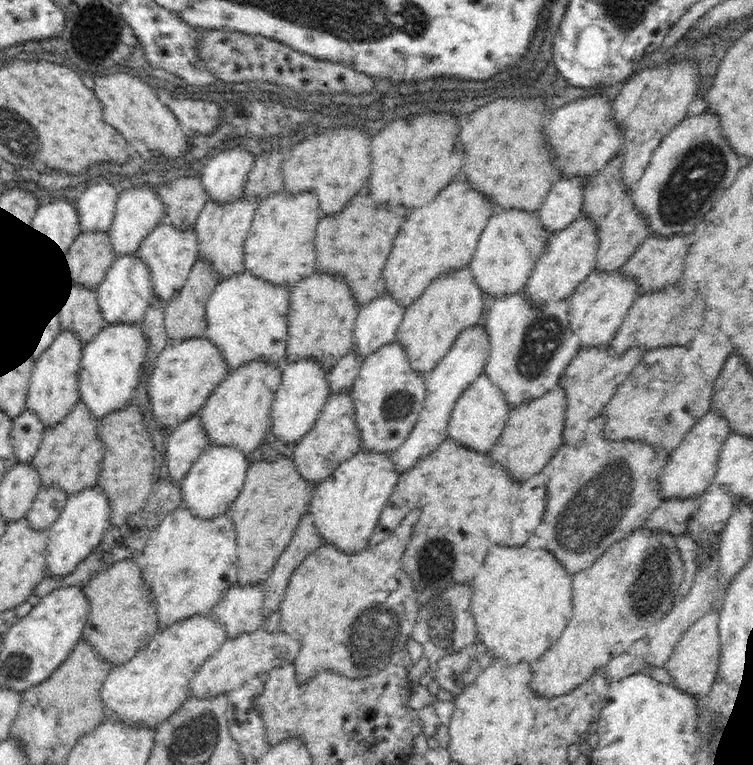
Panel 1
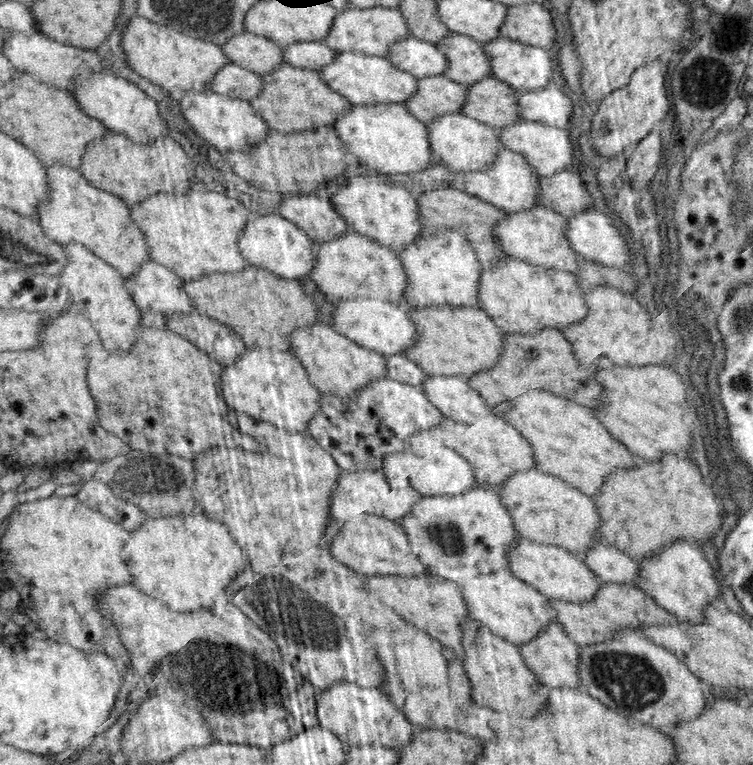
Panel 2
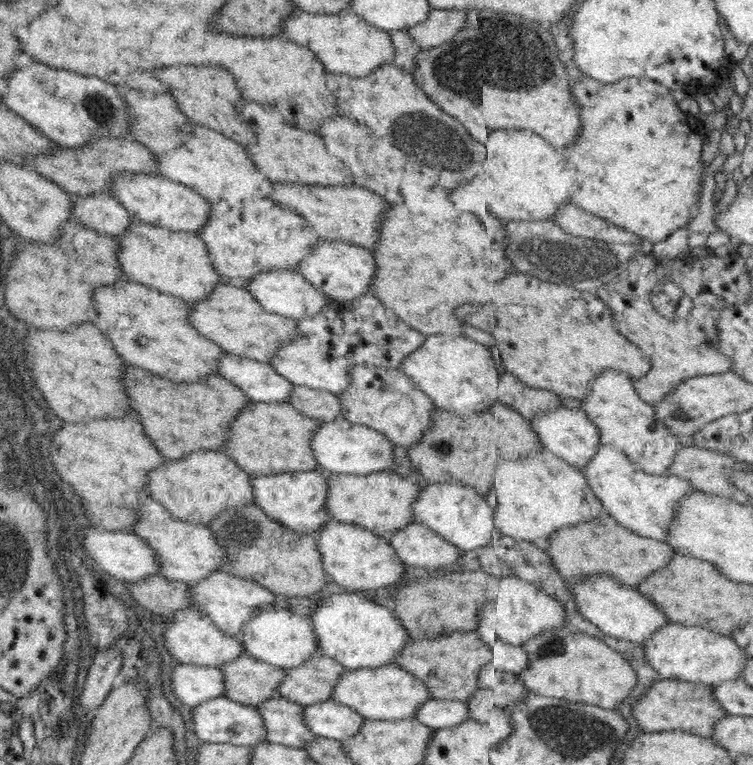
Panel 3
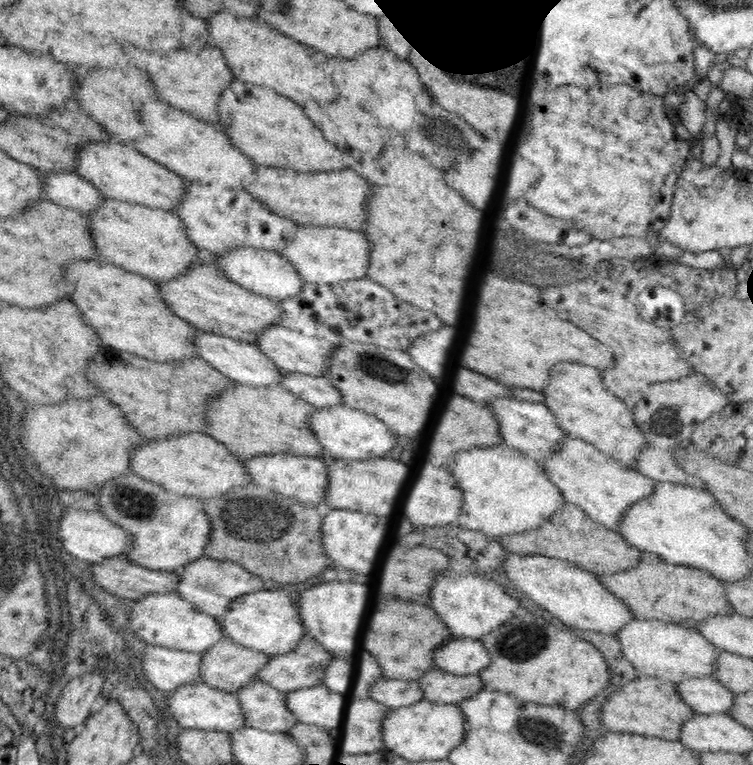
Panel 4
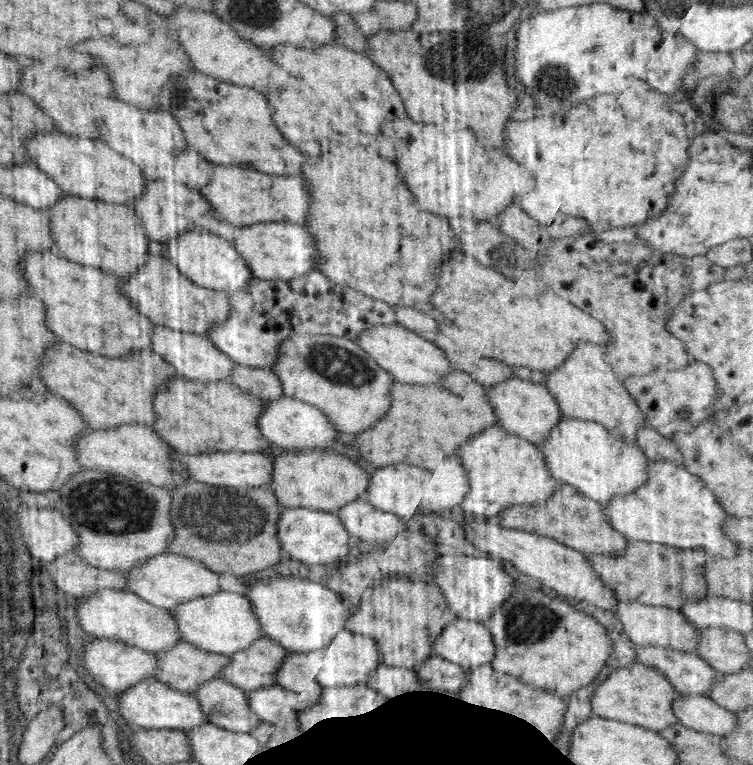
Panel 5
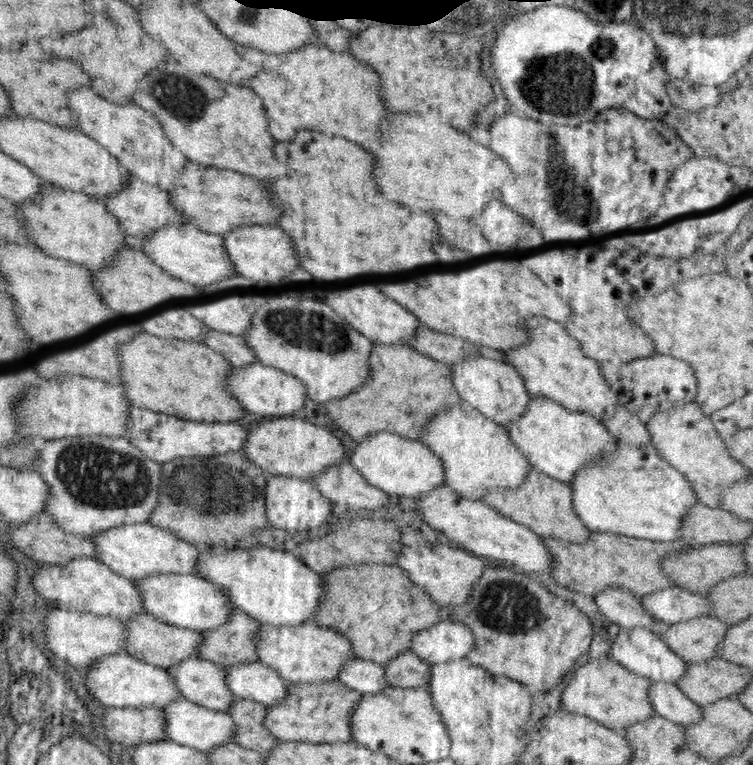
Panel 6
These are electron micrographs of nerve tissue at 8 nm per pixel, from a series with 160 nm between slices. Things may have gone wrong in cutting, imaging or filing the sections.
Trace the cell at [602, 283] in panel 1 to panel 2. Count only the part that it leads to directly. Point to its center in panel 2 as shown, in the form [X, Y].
[511, 609]

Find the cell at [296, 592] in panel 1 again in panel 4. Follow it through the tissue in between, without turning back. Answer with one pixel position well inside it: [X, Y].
[500, 328]

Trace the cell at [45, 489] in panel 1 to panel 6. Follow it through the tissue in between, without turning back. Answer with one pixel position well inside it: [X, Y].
[444, 641]

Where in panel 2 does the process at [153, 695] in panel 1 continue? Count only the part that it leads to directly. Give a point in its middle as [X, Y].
[72, 212]

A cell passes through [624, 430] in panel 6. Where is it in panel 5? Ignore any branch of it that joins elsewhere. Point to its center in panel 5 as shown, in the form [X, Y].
[657, 448]

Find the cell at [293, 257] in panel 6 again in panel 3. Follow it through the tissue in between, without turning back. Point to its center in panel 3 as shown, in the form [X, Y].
[345, 272]

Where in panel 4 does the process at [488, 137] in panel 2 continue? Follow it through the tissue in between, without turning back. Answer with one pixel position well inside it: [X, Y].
[267, 621]

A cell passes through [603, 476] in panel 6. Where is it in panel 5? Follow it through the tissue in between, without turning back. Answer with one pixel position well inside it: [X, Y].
[674, 508]

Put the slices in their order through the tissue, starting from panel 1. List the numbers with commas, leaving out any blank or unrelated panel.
1, 2, 3, 4, 5, 6

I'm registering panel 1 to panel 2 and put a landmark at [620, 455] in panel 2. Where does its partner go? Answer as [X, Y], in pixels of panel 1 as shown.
[475, 155]

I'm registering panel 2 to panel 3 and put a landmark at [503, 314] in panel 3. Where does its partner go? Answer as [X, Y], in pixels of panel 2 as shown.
[236, 435]

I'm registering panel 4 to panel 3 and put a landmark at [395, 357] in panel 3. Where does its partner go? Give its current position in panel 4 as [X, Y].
[422, 353]

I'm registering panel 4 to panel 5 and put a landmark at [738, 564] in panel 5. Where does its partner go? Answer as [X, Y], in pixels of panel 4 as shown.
[725, 571]

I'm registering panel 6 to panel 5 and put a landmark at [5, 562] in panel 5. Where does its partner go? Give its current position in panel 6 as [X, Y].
[6, 536]

